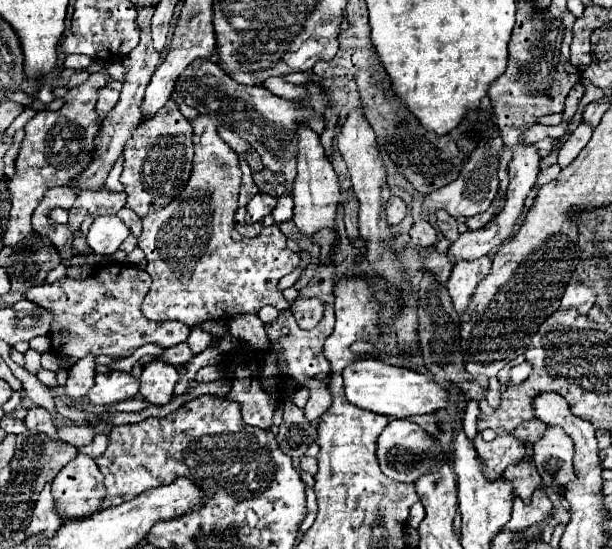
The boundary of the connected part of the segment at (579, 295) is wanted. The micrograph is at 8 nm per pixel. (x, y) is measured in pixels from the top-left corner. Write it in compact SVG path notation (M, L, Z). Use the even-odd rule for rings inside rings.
M571 283L571 285L567 285L567 291L565 291L563 299L561 299L561 307L569 307L569 305L575 305L579 309L579 313L587 315L589 309L595 305L595 293L593 293L593 289L589 289L583 283Z

